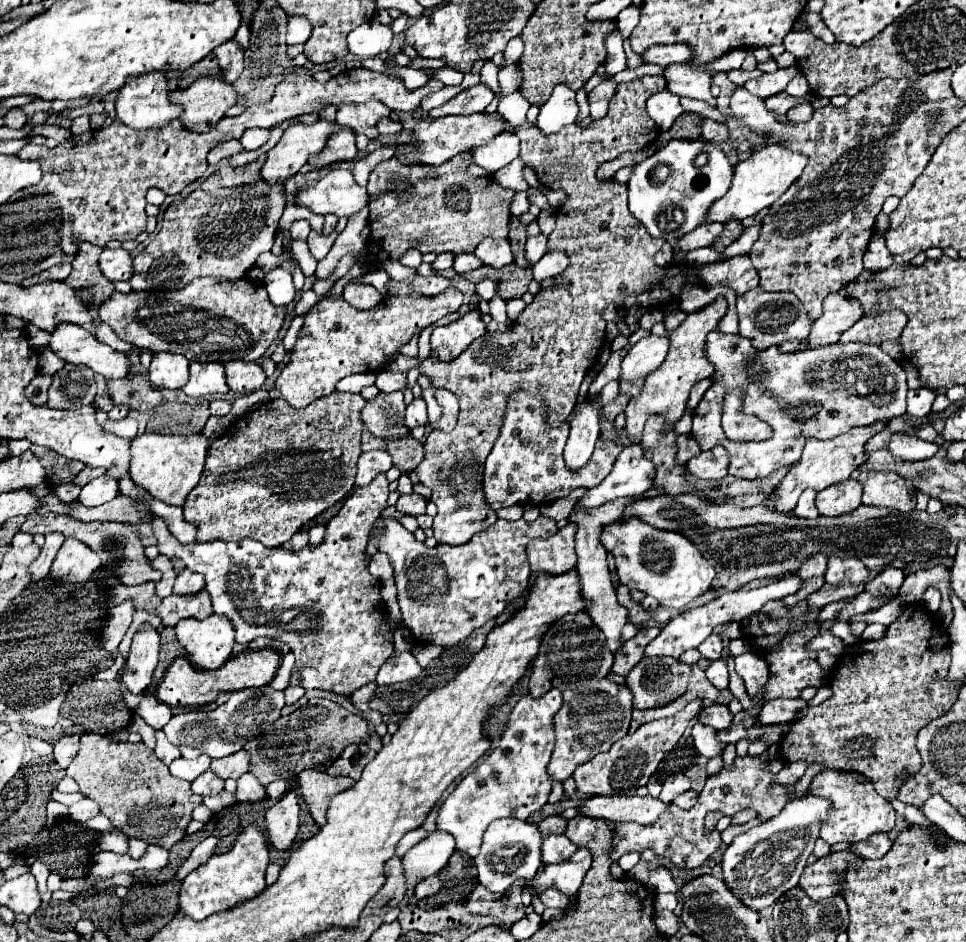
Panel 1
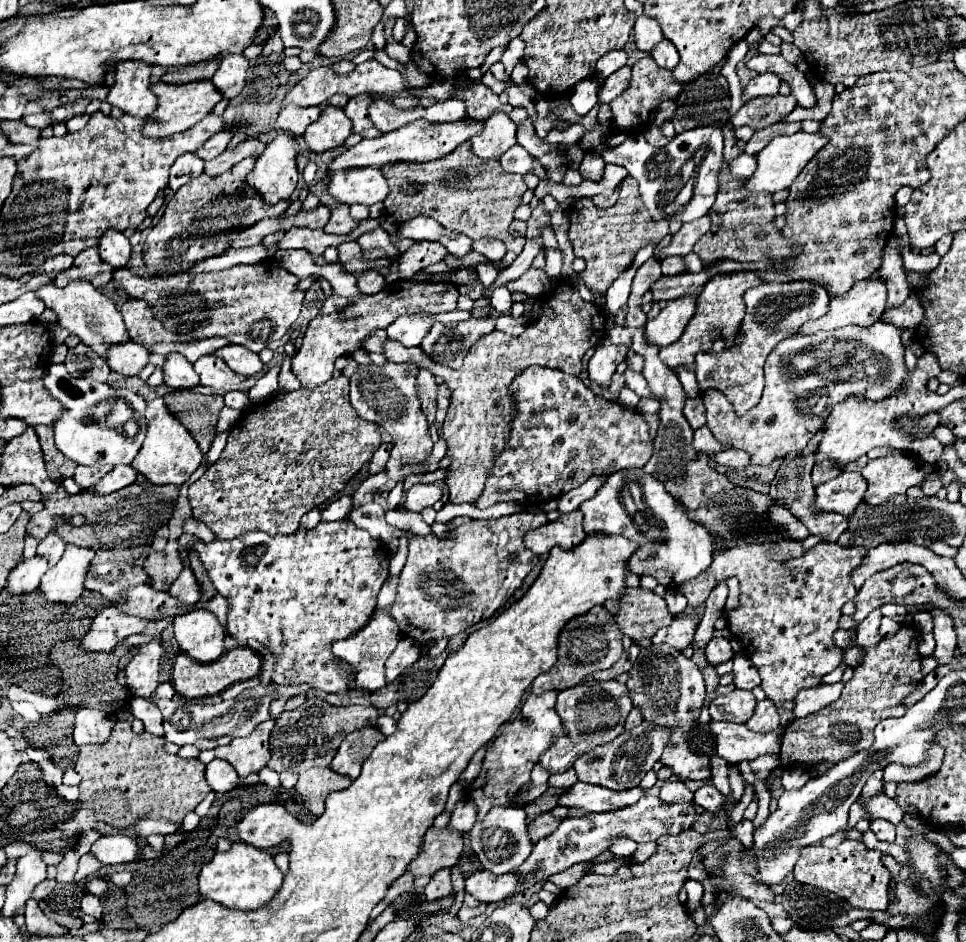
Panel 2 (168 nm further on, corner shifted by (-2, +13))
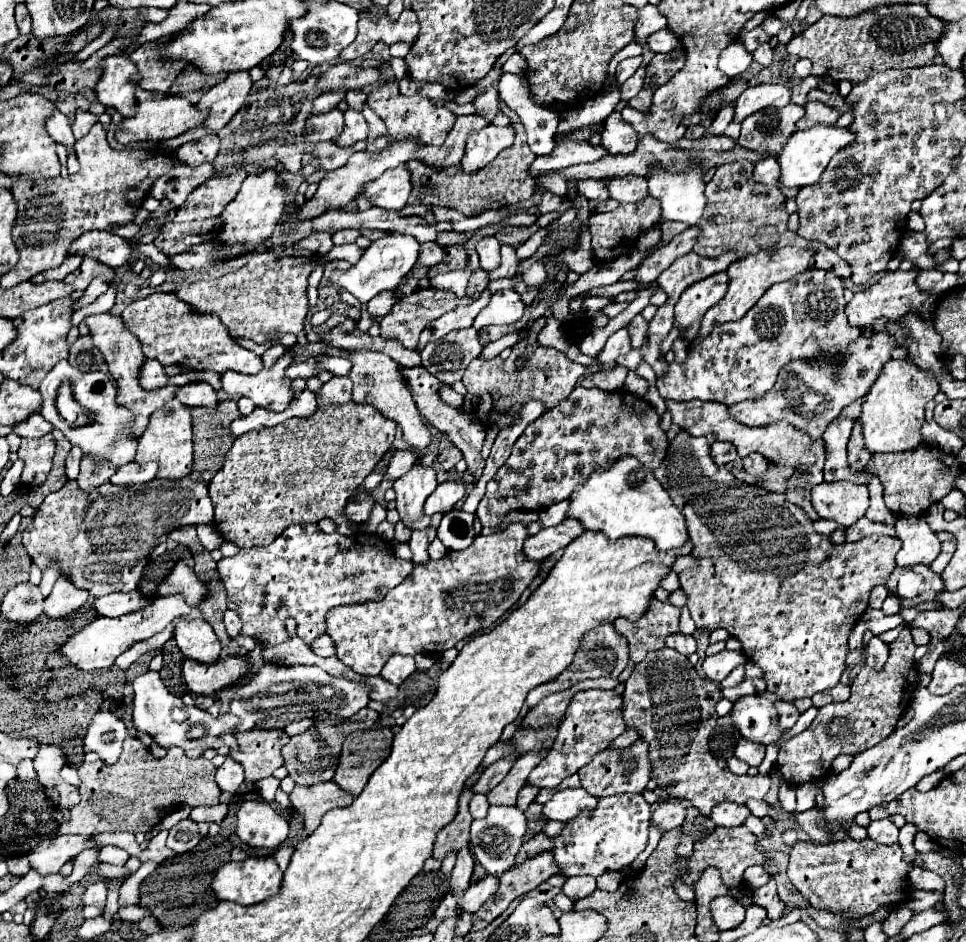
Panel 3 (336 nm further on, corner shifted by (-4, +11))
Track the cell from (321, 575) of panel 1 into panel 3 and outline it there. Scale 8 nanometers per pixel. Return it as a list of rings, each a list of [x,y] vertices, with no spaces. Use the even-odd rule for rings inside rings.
[[[317,524],[289,526],[269,546],[241,548],[235,556],[221,558],[217,562],[217,574],[227,590],[227,608],[235,610],[243,620],[241,636],[249,636],[265,648],[279,646],[291,636],[299,636],[307,646],[311,646],[313,640],[327,632],[325,616],[331,608],[345,604],[379,602],[391,588],[401,584],[405,576],[411,574],[411,570],[413,564],[409,560],[399,560],[393,554],[391,544],[375,534],[325,534]],[[289,620],[295,620],[295,630],[291,632],[287,630]]]

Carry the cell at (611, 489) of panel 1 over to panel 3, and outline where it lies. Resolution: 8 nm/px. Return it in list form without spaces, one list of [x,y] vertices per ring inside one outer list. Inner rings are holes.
[[[563,500],[563,502],[551,504],[551,506],[549,506],[549,508],[545,508],[543,512],[539,512],[539,520],[541,520],[543,528],[559,524],[559,522],[565,518],[565,514],[567,514],[567,508],[569,508],[569,504],[571,504],[569,500]]]

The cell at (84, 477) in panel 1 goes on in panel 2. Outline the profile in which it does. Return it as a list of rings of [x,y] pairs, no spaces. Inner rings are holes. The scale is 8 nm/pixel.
[[[105,465],[101,468],[89,468],[89,466],[77,466],[77,472],[73,476],[73,480],[79,484],[81,490],[89,490],[93,488],[107,472],[110,472],[113,466]]]

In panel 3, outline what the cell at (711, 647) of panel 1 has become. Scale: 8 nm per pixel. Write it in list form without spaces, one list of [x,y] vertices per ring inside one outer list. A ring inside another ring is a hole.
[[[721,650],[719,654],[707,656],[703,660],[703,672],[709,680],[721,682],[735,666],[745,662],[745,654],[741,650]]]

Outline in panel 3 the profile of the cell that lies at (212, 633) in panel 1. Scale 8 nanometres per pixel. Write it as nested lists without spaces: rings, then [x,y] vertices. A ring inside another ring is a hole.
[[[179,620],[175,626],[173,638],[185,658],[197,660],[201,664],[213,664],[219,660],[221,644],[213,632],[213,628],[203,620]]]

